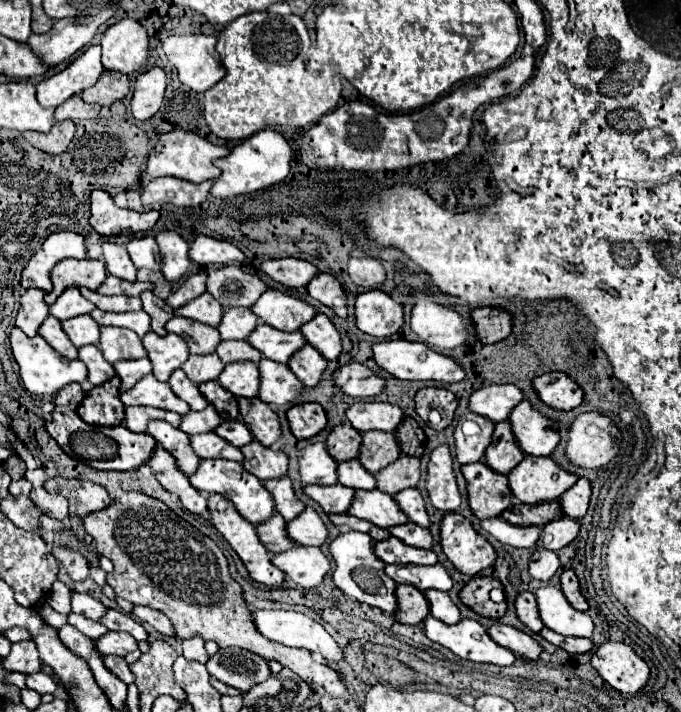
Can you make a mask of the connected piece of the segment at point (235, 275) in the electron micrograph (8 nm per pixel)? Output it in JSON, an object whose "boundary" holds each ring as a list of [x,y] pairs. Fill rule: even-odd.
{"boundary":[[[221,266],[221,268],[209,268],[207,270],[207,292],[213,294],[213,298],[225,308],[229,310],[231,306],[253,306],[257,302],[257,298],[269,290],[269,286],[255,274],[243,272],[237,266]]]}

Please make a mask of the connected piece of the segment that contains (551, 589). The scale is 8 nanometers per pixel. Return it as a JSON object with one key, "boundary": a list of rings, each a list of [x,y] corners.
{"boundary":[[[541,586],[537,592],[537,604],[541,620],[547,628],[563,634],[563,636],[583,636],[591,638],[595,624],[587,612],[575,610],[567,600],[561,588],[557,586]]]}

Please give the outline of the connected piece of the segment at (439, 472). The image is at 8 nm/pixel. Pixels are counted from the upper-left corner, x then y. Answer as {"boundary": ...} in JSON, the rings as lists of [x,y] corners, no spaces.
{"boundary":[[[447,444],[431,452],[427,466],[427,490],[431,504],[443,512],[455,512],[461,504],[461,492],[453,472],[453,454]]]}

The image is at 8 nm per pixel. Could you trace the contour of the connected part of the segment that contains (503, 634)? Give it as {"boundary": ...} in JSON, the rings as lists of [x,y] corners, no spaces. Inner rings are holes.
{"boundary":[[[493,624],[487,632],[499,646],[511,650],[517,656],[527,656],[529,660],[539,660],[539,656],[543,652],[539,642],[535,642],[529,634],[525,634],[517,628],[511,628],[505,624]]]}

